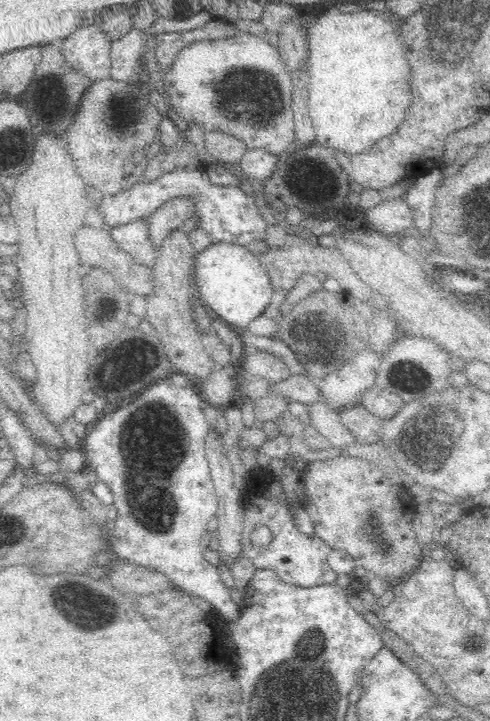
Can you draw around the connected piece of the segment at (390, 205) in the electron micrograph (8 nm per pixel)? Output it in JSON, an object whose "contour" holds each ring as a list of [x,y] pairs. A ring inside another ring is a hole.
{"contour":[[[394,197],[364,210],[366,228],[380,232],[386,238],[400,231],[408,231],[412,222],[412,209],[407,199]]]}

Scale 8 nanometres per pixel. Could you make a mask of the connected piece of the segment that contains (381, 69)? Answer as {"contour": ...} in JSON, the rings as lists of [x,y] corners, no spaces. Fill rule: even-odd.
{"contour":[[[387,13],[322,14],[308,28],[308,110],[314,125],[314,143],[348,154],[364,152],[396,132],[410,106],[410,66],[398,48],[398,22]]]}

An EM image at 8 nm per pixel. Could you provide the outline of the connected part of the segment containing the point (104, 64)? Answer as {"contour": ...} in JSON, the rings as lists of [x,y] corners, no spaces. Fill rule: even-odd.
{"contour":[[[83,26],[60,42],[66,63],[84,73],[91,81],[112,75],[110,41],[100,26]]]}

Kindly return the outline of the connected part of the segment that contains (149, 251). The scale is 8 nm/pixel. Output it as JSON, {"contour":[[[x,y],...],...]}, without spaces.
{"contour":[[[140,220],[126,224],[124,229],[117,229],[116,227],[114,228],[116,234],[111,234],[119,248],[124,250],[139,264],[152,262],[158,255],[148,237],[148,224],[147,220]]]}

